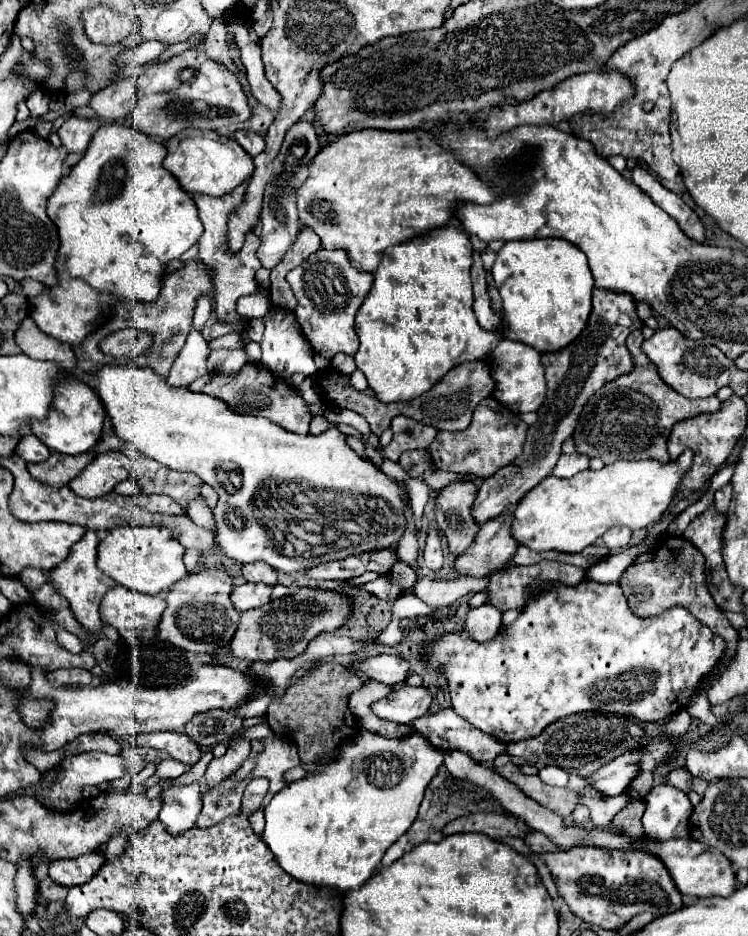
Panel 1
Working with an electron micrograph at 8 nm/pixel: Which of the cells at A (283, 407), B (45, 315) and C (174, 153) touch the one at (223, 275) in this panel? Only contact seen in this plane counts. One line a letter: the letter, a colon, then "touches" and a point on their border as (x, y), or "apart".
A: apart
B: touches (199, 217)
C: touches (221, 194)

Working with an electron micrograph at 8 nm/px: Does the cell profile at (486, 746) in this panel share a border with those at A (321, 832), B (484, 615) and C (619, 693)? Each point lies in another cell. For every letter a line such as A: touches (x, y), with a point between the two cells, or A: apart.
A: touches (427, 740)
B: apart
C: touches (476, 726)

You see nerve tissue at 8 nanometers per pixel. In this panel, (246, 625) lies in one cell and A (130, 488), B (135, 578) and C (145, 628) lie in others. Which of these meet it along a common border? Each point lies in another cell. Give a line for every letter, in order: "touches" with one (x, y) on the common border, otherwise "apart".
A: apart
B: apart
C: apart

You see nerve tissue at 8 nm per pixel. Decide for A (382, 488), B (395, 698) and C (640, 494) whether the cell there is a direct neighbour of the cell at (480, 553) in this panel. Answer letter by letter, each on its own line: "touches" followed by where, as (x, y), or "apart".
A: apart
B: apart
C: touches (510, 531)

